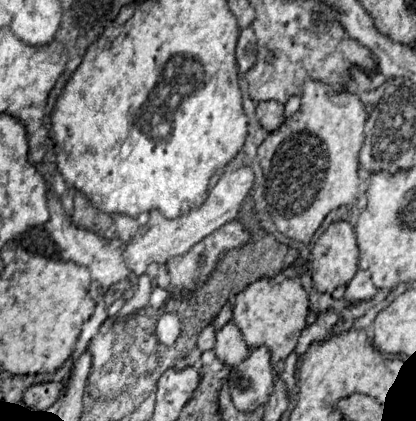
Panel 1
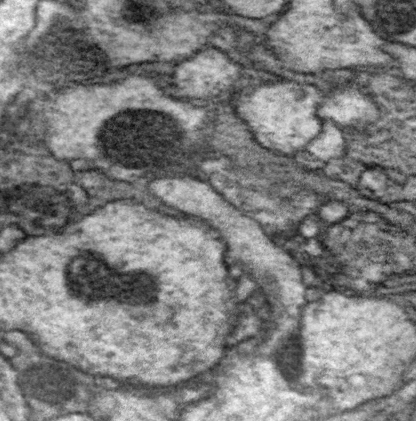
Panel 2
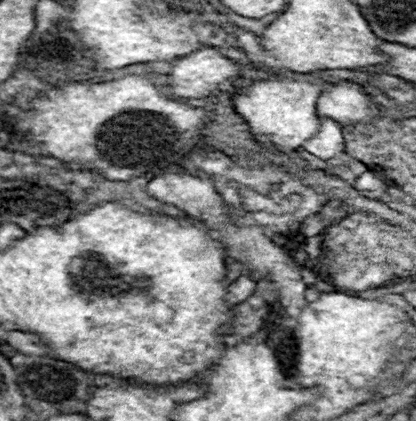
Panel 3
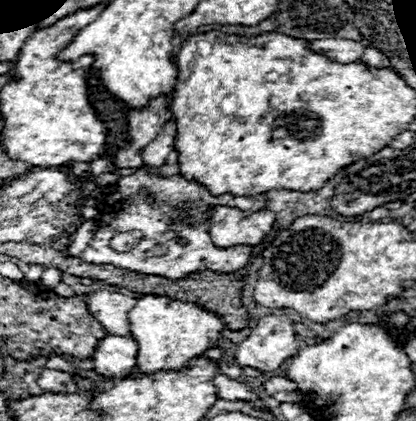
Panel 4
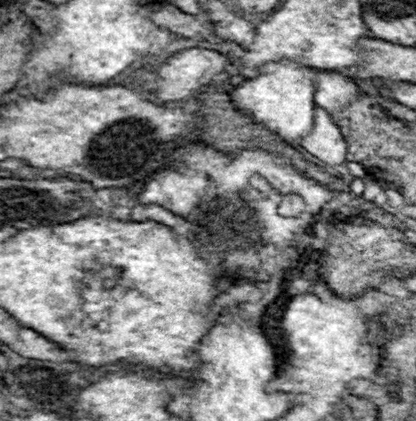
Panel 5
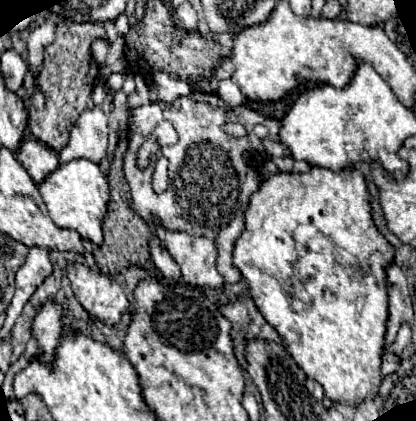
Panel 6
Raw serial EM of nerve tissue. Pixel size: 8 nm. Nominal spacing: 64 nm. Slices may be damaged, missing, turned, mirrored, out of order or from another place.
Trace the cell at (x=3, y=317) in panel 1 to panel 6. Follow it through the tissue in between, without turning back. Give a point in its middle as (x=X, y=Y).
(x=273, y=56)

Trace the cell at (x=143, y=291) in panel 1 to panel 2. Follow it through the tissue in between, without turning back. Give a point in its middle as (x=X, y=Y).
(x=312, y=247)

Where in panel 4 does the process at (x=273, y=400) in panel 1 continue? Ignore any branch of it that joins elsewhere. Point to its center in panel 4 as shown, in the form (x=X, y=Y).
(x=57, y=380)

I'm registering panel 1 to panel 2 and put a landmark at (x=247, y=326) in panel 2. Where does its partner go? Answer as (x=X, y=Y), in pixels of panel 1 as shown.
(x=86, y=211)

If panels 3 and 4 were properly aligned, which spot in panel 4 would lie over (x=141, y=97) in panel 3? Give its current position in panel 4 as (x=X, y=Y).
(x=308, y=304)

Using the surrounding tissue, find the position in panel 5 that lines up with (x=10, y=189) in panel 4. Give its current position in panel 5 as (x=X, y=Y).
(x=379, y=281)

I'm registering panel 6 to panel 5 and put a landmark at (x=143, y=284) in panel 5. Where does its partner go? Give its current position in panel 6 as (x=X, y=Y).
(x=296, y=240)

